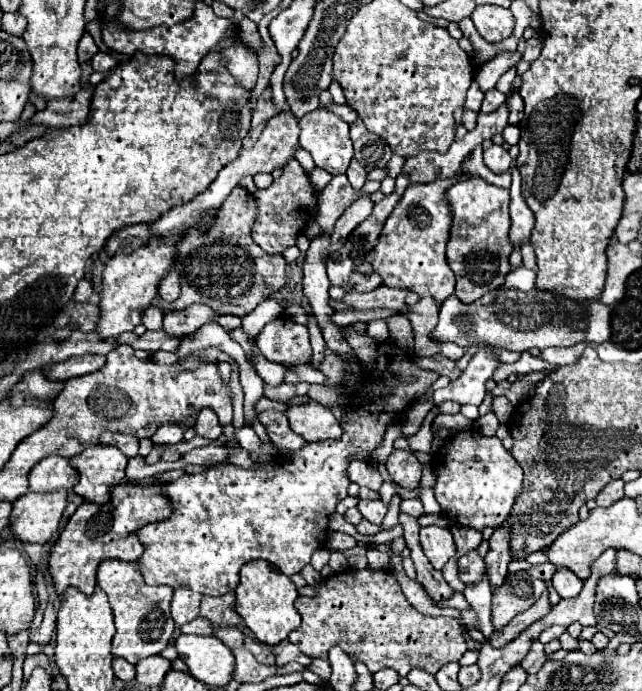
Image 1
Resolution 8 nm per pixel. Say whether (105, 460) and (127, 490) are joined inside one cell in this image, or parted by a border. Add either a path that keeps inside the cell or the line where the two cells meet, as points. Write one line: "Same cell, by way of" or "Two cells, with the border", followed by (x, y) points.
Two cells, with the border (85, 500), (100, 505), (108, 503), (111, 499), (112, 489), (126, 478)

